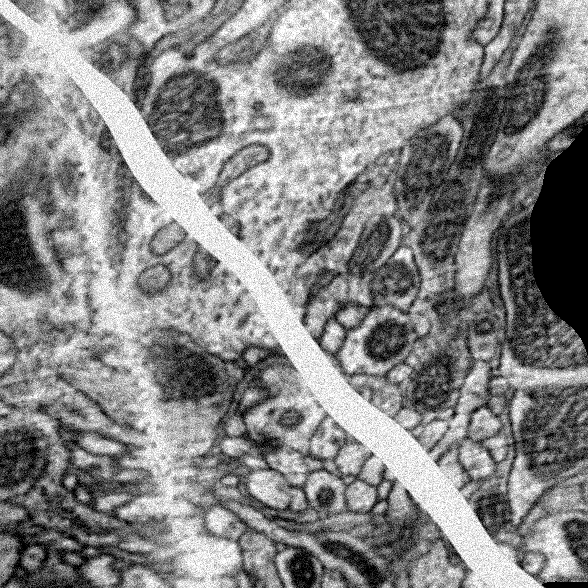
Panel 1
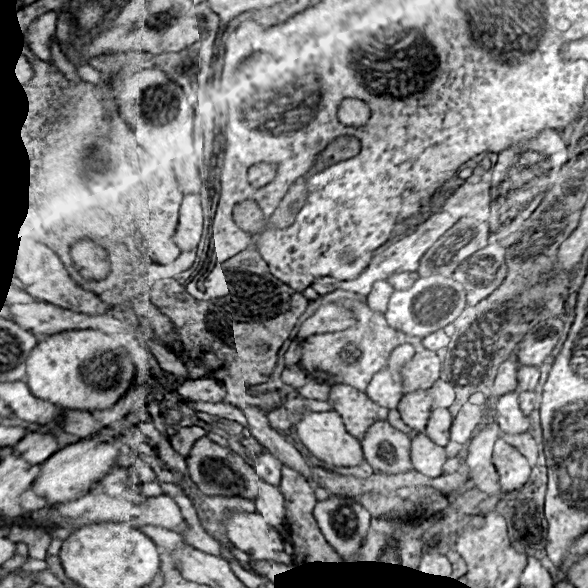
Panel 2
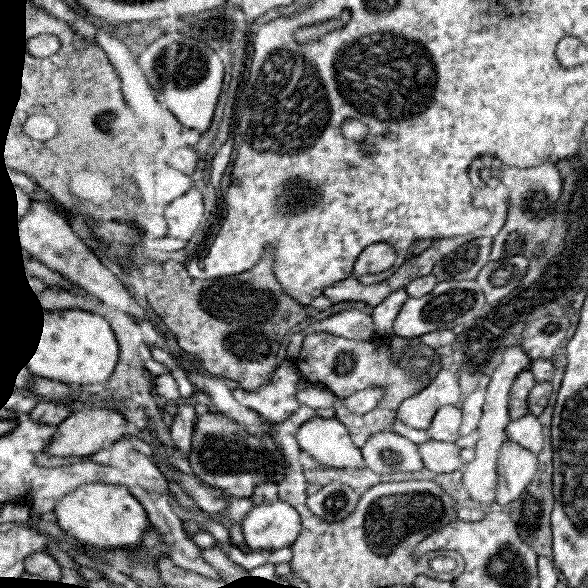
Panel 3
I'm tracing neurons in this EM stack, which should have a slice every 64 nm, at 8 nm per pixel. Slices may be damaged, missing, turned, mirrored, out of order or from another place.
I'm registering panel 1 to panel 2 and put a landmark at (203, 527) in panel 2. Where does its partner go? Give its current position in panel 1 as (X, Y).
(161, 583)

